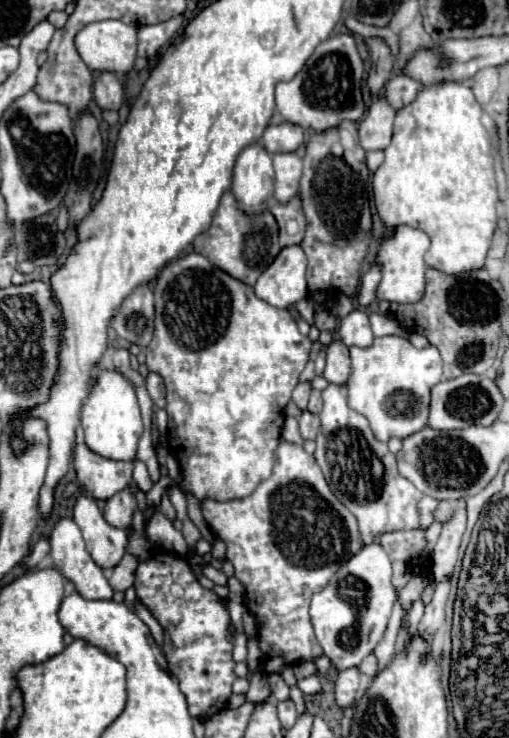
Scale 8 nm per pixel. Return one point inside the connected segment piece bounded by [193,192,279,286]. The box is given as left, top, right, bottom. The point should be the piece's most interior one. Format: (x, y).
(242, 245)

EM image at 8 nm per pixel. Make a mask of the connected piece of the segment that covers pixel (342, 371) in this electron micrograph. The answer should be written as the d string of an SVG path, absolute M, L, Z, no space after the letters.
M331 342L327 346L327 366L325 366L325 378L331 384L347 384L347 378L351 374L351 358L349 348L343 342Z

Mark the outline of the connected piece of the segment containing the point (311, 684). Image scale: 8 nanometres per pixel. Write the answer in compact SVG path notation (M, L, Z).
M312 675L299 680L297 686L306 695L315 695L322 690L318 675Z

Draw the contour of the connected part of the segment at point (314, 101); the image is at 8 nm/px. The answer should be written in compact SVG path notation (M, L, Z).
M337 34L321 42L303 70L289 82L279 82L275 88L275 104L281 116L309 128L315 132L325 132L327 128L339 126L343 120L359 122L365 114L365 104L361 98L361 78L363 78L363 60L357 52L353 34Z

